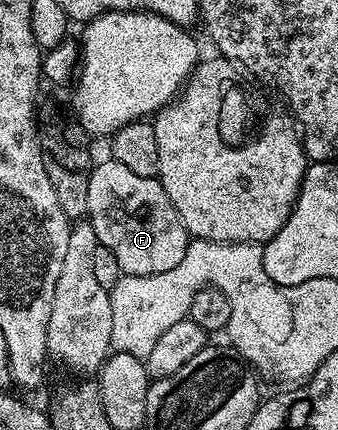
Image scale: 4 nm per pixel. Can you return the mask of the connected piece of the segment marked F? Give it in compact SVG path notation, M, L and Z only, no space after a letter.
M115 161L97 162L89 177L90 205L86 216L96 234L96 242L118 257L126 275L166 273L182 261L190 236L175 211L159 178L138 177L126 165Z

